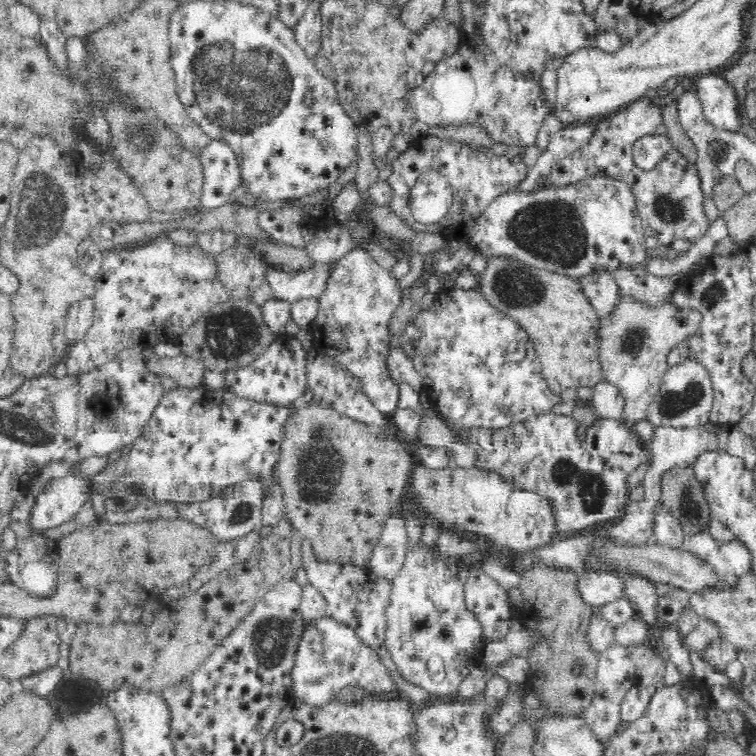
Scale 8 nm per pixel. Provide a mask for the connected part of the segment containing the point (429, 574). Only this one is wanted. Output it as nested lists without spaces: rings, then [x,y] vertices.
[[[410,503],[406,508],[402,509],[399,513],[400,517],[404,519],[405,527],[408,538],[408,550],[406,558],[400,572],[390,581],[391,583],[391,594],[389,596],[389,602],[385,610],[385,614],[388,621],[388,628],[386,628],[386,646],[385,649],[391,654],[392,660],[397,664],[398,670],[402,672],[404,678],[414,683],[414,685],[431,692],[435,696],[444,697],[449,695],[454,689],[458,688],[459,684],[438,684],[430,678],[430,672],[424,670],[426,668],[426,660],[424,656],[428,658],[428,654],[442,654],[438,648],[430,648],[430,636],[434,640],[440,640],[440,642],[462,642],[462,640],[476,640],[478,646],[474,646],[474,652],[482,650],[484,642],[484,633],[482,625],[476,620],[470,620],[470,612],[466,605],[464,598],[464,582],[466,582],[466,566],[460,564],[460,558],[444,556],[438,548],[434,546],[427,546],[424,541],[424,517],[425,512],[423,508],[417,506],[417,504]]]

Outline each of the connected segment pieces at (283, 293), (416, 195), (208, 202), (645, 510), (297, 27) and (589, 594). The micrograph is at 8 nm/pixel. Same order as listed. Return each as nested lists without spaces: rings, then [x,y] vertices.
[[[315,265],[312,270],[288,274],[280,267],[269,266],[266,282],[271,288],[270,298],[290,305],[308,298],[318,299],[325,287],[328,272],[328,265]]]
[[[428,170],[420,174],[409,194],[412,216],[427,225],[440,222],[451,210],[454,189],[448,179],[438,171]]]
[[[210,139],[198,155],[202,174],[198,204],[200,210],[218,208],[231,202],[241,180],[232,149],[223,141]]]
[[[646,490],[642,502],[630,502],[627,514],[600,534],[610,534],[627,542],[646,544],[652,532],[654,504],[659,500],[646,500]]]
[[[310,2],[305,14],[293,26],[296,41],[311,58],[321,50],[321,26],[318,4],[314,2]]]
[[[582,572],[579,578],[578,592],[593,607],[620,600],[626,597],[628,581],[623,575],[615,573],[586,573]]]

